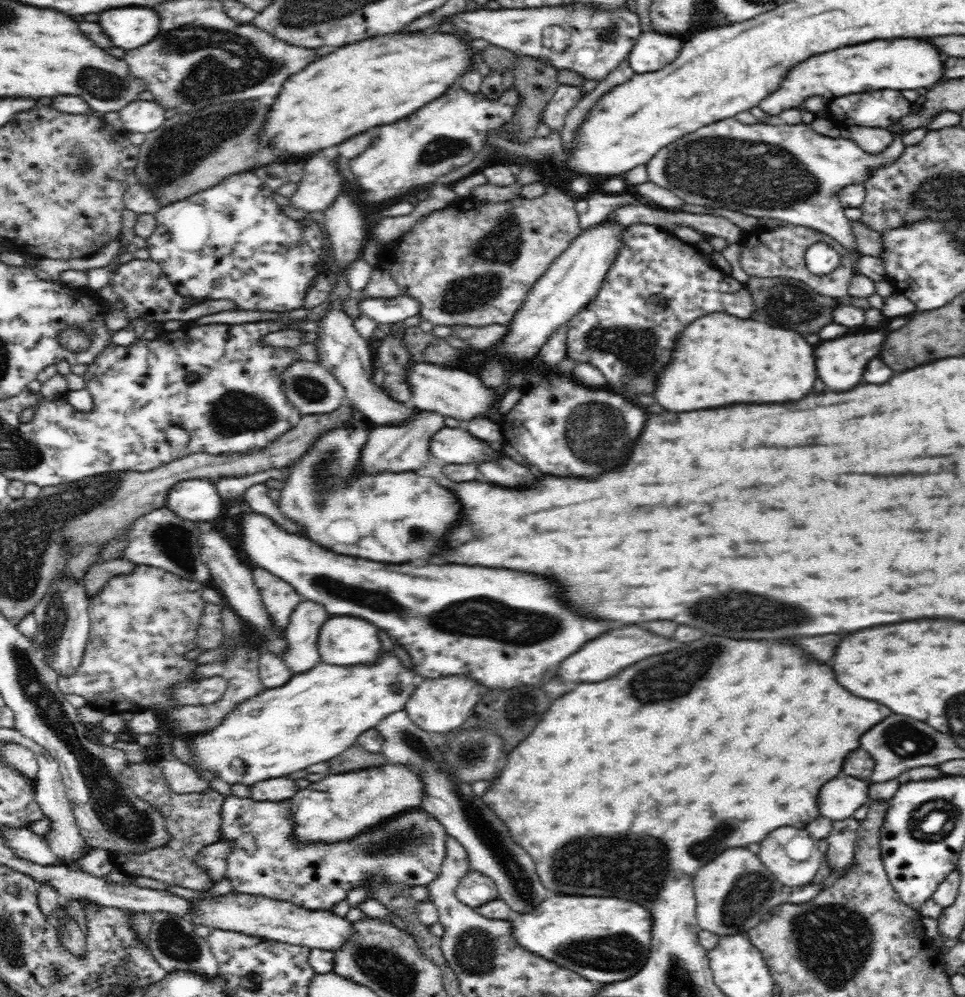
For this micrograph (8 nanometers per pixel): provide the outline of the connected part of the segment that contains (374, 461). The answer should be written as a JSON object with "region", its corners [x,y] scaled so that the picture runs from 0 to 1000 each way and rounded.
{"region":[[[431,408],[432,418],[418,426],[389,427],[382,432],[379,445],[375,447],[373,462],[367,472],[369,475],[363,477],[363,482],[368,482],[377,476],[391,476],[399,473],[431,473],[441,469],[445,465],[446,452],[445,443],[451,433],[460,428],[460,418],[450,412],[438,412]]]}

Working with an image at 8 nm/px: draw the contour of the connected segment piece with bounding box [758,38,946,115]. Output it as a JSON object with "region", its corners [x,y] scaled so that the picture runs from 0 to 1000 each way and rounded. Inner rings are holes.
{"region":[[[955,38],[905,40],[848,53],[823,65],[808,85],[808,90],[792,98],[785,106],[796,114],[806,115],[815,108],[826,108],[831,100],[848,94],[861,101],[862,96],[870,97],[914,89],[963,90],[977,80],[980,55],[969,44],[960,40]]]}

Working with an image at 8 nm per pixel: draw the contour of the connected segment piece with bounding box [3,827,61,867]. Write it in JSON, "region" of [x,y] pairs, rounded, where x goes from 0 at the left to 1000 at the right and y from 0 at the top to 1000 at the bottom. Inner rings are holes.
{"region":[[[30,829],[6,831],[3,835],[3,844],[17,859],[31,866],[47,870],[63,867],[46,839],[37,838]]]}

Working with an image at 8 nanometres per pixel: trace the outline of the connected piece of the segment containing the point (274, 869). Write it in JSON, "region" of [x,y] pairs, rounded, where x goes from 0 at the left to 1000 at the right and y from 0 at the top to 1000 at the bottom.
{"region":[[[234,799],[230,808],[229,841],[241,843],[239,856],[235,861],[233,877],[238,881],[242,895],[270,897],[288,903],[308,906],[321,913],[344,913],[344,909],[359,901],[359,895],[369,889],[379,889],[385,879],[397,879],[405,885],[416,885],[422,889],[442,889],[454,881],[457,867],[461,865],[461,842],[463,832],[450,818],[440,813],[421,814],[398,823],[385,832],[374,835],[365,845],[325,846],[307,848],[303,844],[305,821],[301,801],[292,803],[267,804],[261,800]]]}

